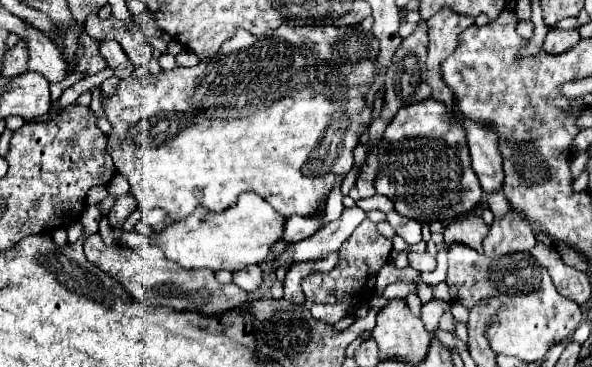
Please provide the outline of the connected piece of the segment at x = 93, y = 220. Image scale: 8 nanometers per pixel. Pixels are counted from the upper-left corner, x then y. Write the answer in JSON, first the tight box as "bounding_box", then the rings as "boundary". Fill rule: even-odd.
{"bounding_box":[79,205,101,234],"boundary":[[[87,205],[79,221],[84,229],[90,229],[90,232],[95,234],[98,232],[100,216],[101,213],[98,205]]]}

